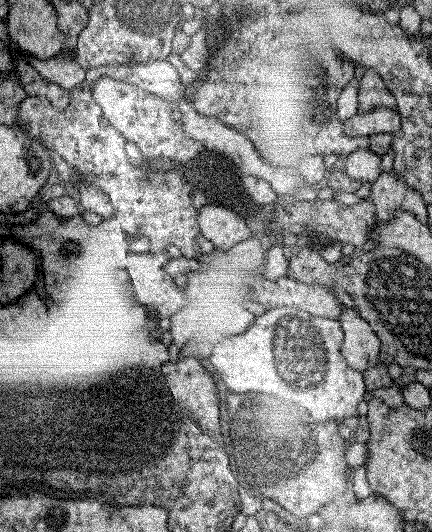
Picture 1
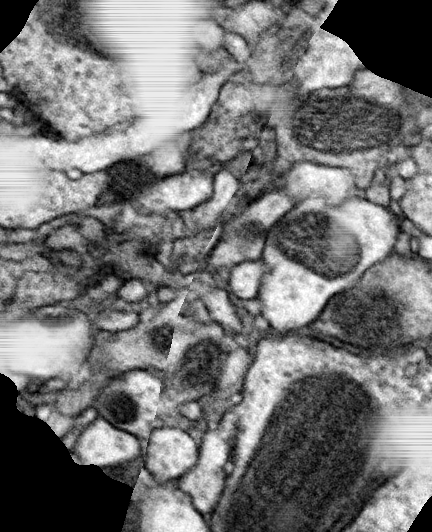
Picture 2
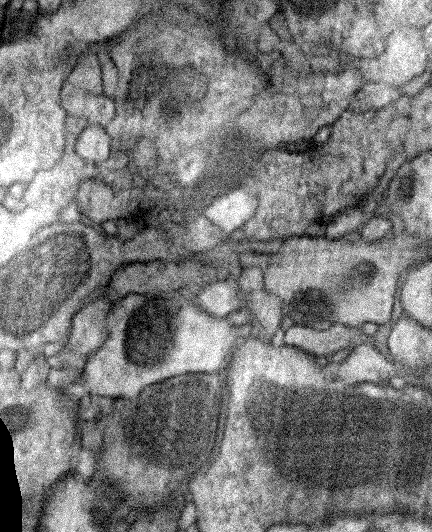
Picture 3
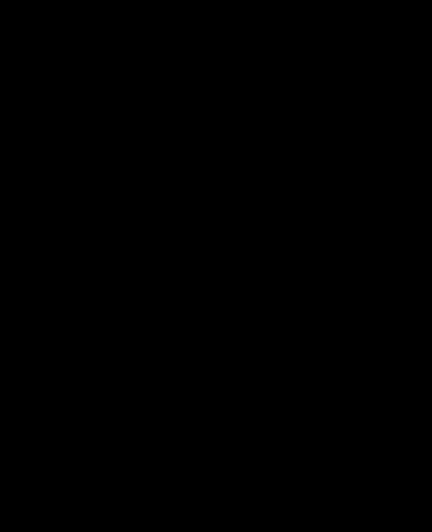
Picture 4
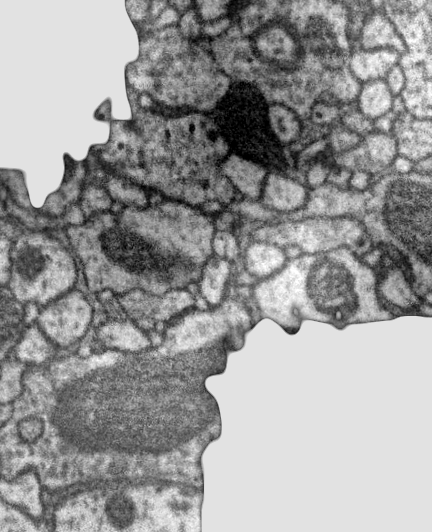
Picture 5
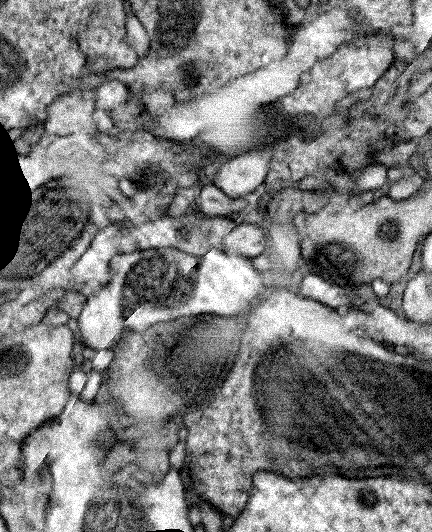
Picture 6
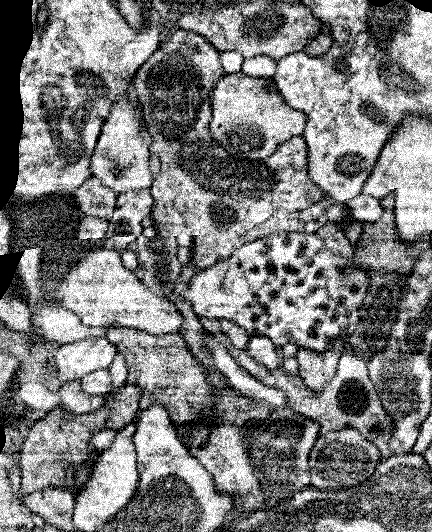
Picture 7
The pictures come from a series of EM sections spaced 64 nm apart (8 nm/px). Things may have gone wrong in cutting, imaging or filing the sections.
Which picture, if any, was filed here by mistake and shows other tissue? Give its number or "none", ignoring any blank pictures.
7

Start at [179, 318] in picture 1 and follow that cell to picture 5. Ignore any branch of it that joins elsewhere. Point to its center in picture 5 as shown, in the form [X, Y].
[212, 287]

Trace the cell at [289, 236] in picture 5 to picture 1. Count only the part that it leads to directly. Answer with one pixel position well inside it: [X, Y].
[318, 300]

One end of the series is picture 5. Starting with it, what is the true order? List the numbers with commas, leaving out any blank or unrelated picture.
5, 3, 1, 6, 2

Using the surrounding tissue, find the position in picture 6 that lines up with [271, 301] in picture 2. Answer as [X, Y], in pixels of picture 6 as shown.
[247, 271]

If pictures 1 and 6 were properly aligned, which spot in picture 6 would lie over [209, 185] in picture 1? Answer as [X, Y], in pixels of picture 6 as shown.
[260, 137]

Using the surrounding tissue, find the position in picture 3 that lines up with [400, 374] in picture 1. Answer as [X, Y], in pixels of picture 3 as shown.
[51, 350]

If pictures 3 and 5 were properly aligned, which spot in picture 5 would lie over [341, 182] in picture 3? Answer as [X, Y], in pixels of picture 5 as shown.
[128, 148]

